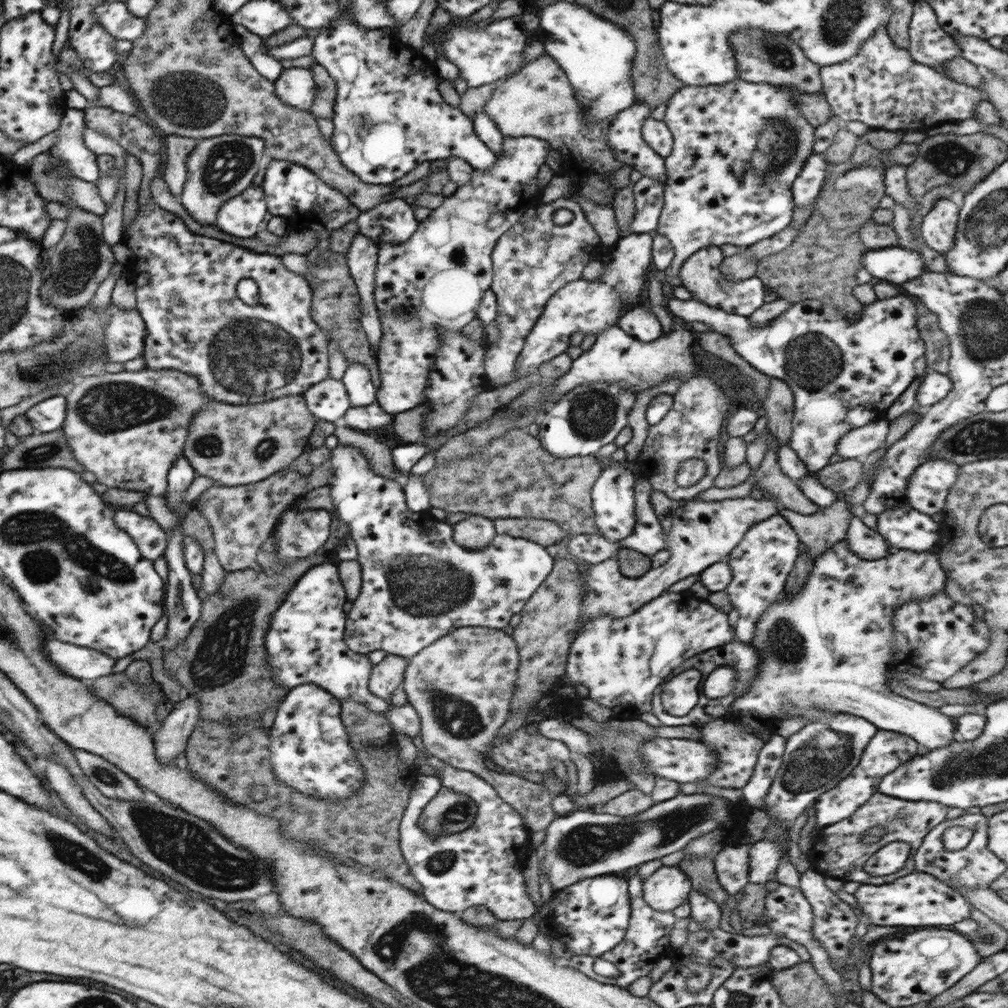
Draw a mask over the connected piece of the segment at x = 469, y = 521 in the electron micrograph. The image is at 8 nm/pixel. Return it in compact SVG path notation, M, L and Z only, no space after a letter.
M468 515L466 519L453 524L452 532L452 539L454 539L454 542L457 542L460 546L475 551L485 549L497 535L493 521L482 515Z

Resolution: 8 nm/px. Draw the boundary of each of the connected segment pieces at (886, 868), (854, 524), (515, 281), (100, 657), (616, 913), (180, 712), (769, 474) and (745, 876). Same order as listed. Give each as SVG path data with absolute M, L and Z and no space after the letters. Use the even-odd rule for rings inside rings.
M894 841L880 846L864 863L864 871L871 876L895 873L910 860L911 846L907 842Z
M853 517L846 538L849 549L863 559L881 559L888 555L889 544L876 530L867 528L862 519Z
M567 196L550 203L537 203L535 207L526 210L518 222L505 234L502 234L491 254L493 281L490 290L496 295L496 303L498 303L498 316L496 316L495 322L497 322L499 337L493 343L487 343L488 350L485 352L483 365L489 382L499 388L516 380L517 358L523 349L525 338L532 330L534 323L542 316L552 295L565 284L580 279L584 266L591 260L602 261L603 256L609 255L605 251L609 249L602 246L602 241L589 224L580 204ZM559 209L569 210L574 214L574 219L565 226L556 225L552 221L552 217L554 212Z
M56 638L47 639L42 644L42 651L48 661L56 665L64 675L84 682L112 674L118 661L98 650L64 643Z
M604 874L575 882L555 891L548 927L560 944L576 956L599 957L622 942L630 926L630 899L627 881L619 874Z
M183 695L181 705L175 706L153 737L157 761L173 764L185 752L189 737L194 735L200 720L200 705L193 696Z
M766 450L761 465L752 476L753 486L762 490L765 495L777 498L780 506L784 509L803 515L814 514L820 506L806 498L795 480L781 471L778 457L778 453L774 450Z
M751 844L727 846L714 858L715 871L721 887L730 895L738 894L749 883L749 850Z

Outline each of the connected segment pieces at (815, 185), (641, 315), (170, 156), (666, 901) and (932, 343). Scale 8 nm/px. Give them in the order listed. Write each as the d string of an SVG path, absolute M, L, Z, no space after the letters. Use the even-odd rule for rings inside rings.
M814 151L806 159L802 171L792 184L791 192L796 207L808 206L819 196L827 178L827 166L827 162Z
M640 305L626 311L617 325L625 330L626 334L642 342L652 342L664 333L656 314Z
M176 134L164 136L166 170L163 179L174 197L179 197L184 190L186 159L200 141L198 138L186 138Z
M662 866L643 880L642 898L652 910L673 911L688 901L692 883L678 866Z
M909 296L917 311L917 327L921 339L925 342L925 357L928 360L928 369L949 374L949 338L940 328L936 314L933 314L918 298Z

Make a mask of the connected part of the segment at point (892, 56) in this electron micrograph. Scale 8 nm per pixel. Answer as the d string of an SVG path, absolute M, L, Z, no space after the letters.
M880 25L876 32L861 44L854 56L838 64L821 66L820 72L821 90L834 116L841 123L852 120L864 122L870 129L918 131L949 121L972 119L975 118L977 102L986 98L982 89L956 82L940 74L936 68L916 62L908 49L897 47L892 42L884 25Z

